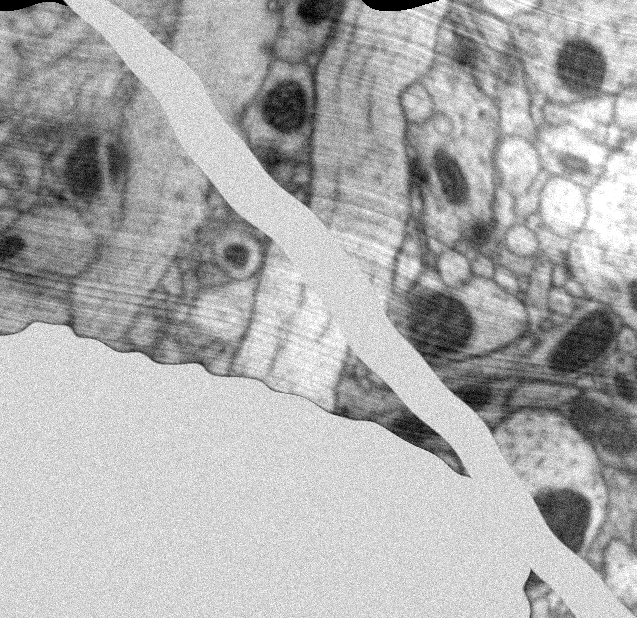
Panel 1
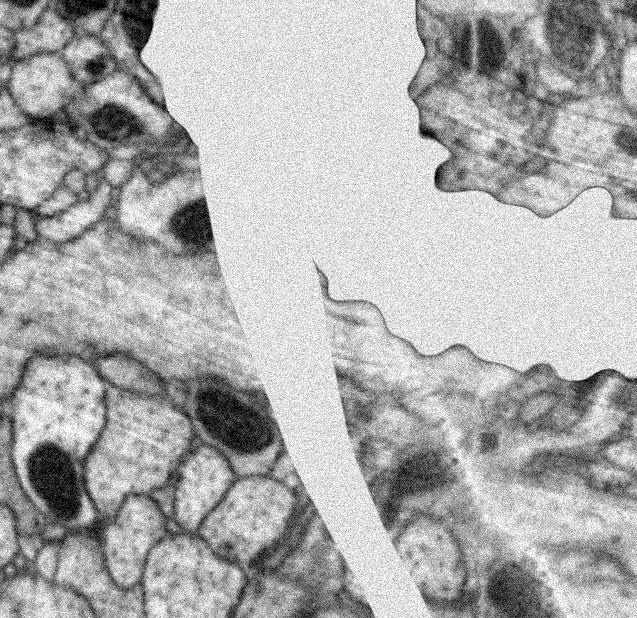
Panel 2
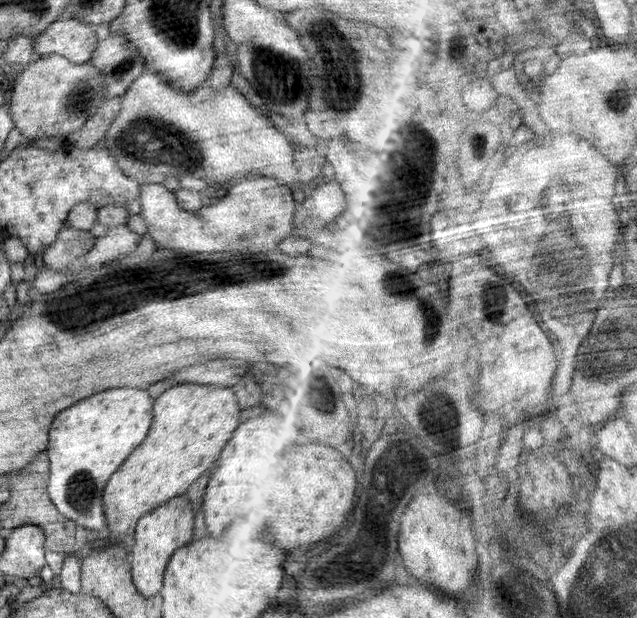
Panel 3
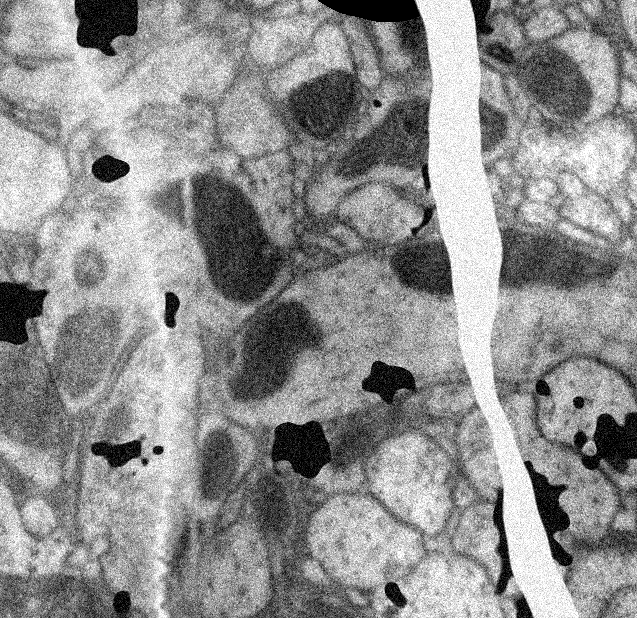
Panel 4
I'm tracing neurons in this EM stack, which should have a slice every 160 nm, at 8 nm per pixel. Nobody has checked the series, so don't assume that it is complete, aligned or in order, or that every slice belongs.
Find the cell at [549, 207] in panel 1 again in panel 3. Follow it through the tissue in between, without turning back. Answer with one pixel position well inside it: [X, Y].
[50, 99]

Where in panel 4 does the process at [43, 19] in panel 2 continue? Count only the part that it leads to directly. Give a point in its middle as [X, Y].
[546, 23]

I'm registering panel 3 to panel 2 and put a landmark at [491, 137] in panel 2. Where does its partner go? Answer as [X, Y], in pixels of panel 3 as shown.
[469, 125]

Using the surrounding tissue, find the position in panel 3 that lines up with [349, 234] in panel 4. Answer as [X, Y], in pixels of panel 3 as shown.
[300, 230]

